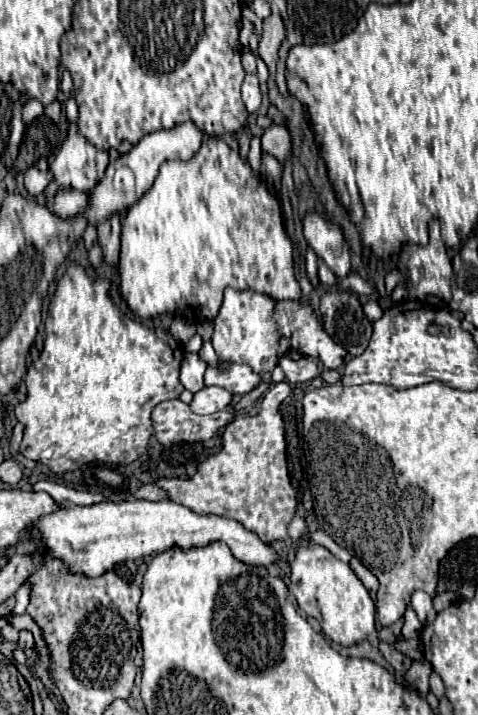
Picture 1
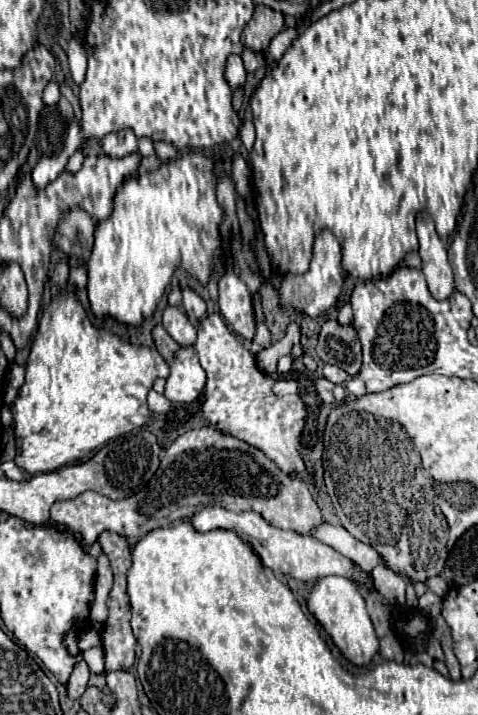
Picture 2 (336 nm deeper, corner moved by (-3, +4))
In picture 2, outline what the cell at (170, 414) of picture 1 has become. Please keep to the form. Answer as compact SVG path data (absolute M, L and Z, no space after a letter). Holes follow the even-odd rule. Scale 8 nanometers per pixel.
M151 390L151 392L149 392L147 402L149 402L149 410L151 410L153 414L167 414L167 412L171 412L171 410L173 410L171 400L167 400L163 394L157 394L155 390Z

